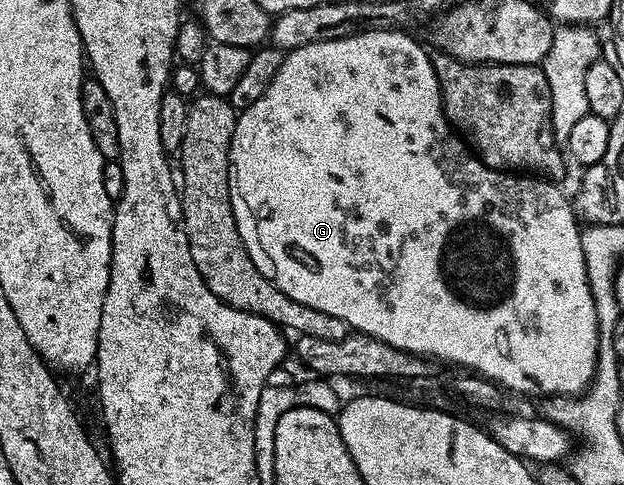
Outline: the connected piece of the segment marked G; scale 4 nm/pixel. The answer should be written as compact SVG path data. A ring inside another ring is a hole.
M368 31L351 37L343 37L339 41L319 41L319 45L303 45L303 49L295 49L288 52L281 62L279 73L271 81L267 93L255 101L255 105L244 108L238 114L233 144L229 146L229 162L232 171L238 174L241 180L241 190L245 191L245 197L251 197L244 206L249 211L257 214L257 243L261 246L263 254L269 258L273 266L271 278L274 285L283 289L291 301L299 301L299 305L311 305L311 309L319 309L319 313L331 313L331 317L339 317L354 332L371 335L379 341L387 341L400 351L406 351L412 355L420 355L430 361L438 359L441 363L454 363L454 368L464 369L482 380L490 379L509 391L518 391L521 395L541 395L540 397L577 397L588 388L593 381L593 375L597 372L597 341L599 332L597 329L597 306L593 300L593 294L589 288L589 274L585 264L587 252L581 244L581 235L577 232L578 216L575 214L575 207L572 202L565 200L565 195L560 191L556 182L545 177L534 177L529 173L506 173L496 167L488 167L482 163L480 158L467 146L466 140L451 126L447 118L445 104L442 102L441 83L433 68L433 60L430 52L425 52L419 44L413 40L412 34L404 31ZM253 195L291 195L291 199L255 199Z

